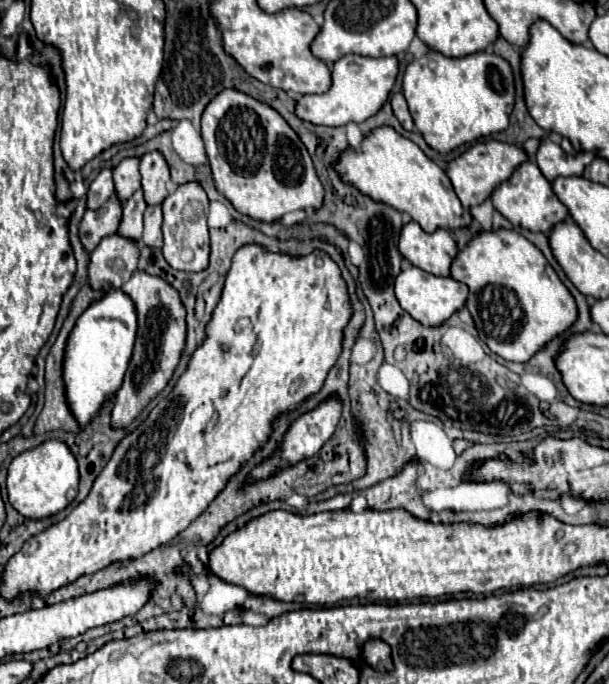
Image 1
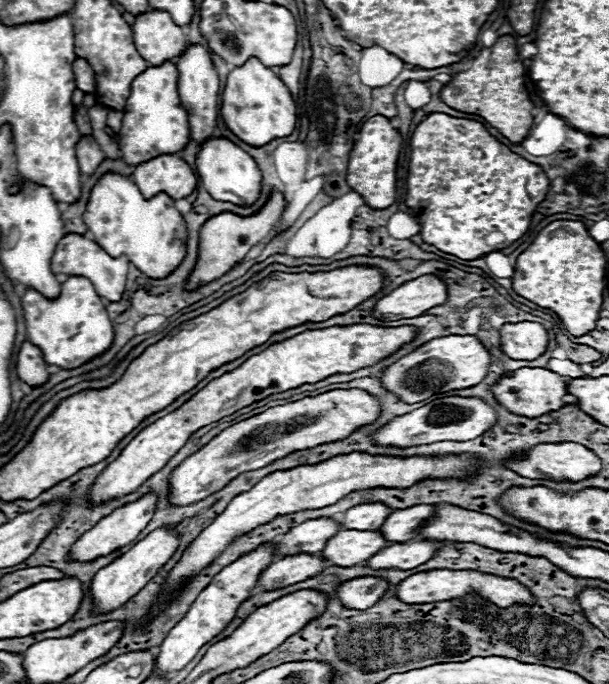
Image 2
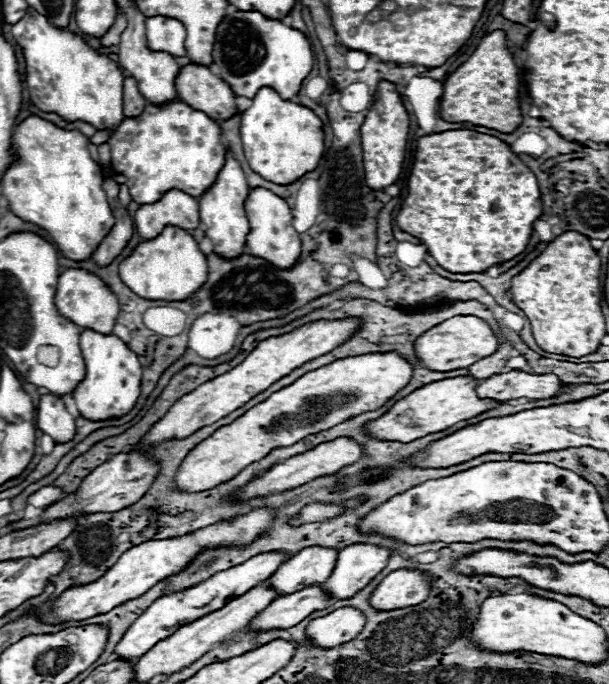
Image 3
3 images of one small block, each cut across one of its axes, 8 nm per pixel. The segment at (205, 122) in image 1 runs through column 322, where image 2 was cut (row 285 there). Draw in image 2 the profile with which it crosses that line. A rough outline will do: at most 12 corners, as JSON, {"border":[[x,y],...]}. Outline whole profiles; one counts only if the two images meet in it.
{"border":[[274,192],[254,216],[212,216],[188,288],[220,278],[284,214]]}

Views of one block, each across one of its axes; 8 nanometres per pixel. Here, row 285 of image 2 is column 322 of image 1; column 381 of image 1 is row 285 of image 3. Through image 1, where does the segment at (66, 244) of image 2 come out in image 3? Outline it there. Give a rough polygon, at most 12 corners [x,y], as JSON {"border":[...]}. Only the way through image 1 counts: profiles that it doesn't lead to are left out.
{"border":[[82,268],[60,274],[56,308],[80,328],[112,332],[116,294]]}

